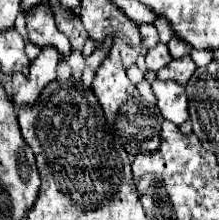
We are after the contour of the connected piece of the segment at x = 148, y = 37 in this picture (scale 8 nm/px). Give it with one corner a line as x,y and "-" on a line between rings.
140,25
140,35
142,35
142,43
146,49
152,49
158,43
158,31
154,25

